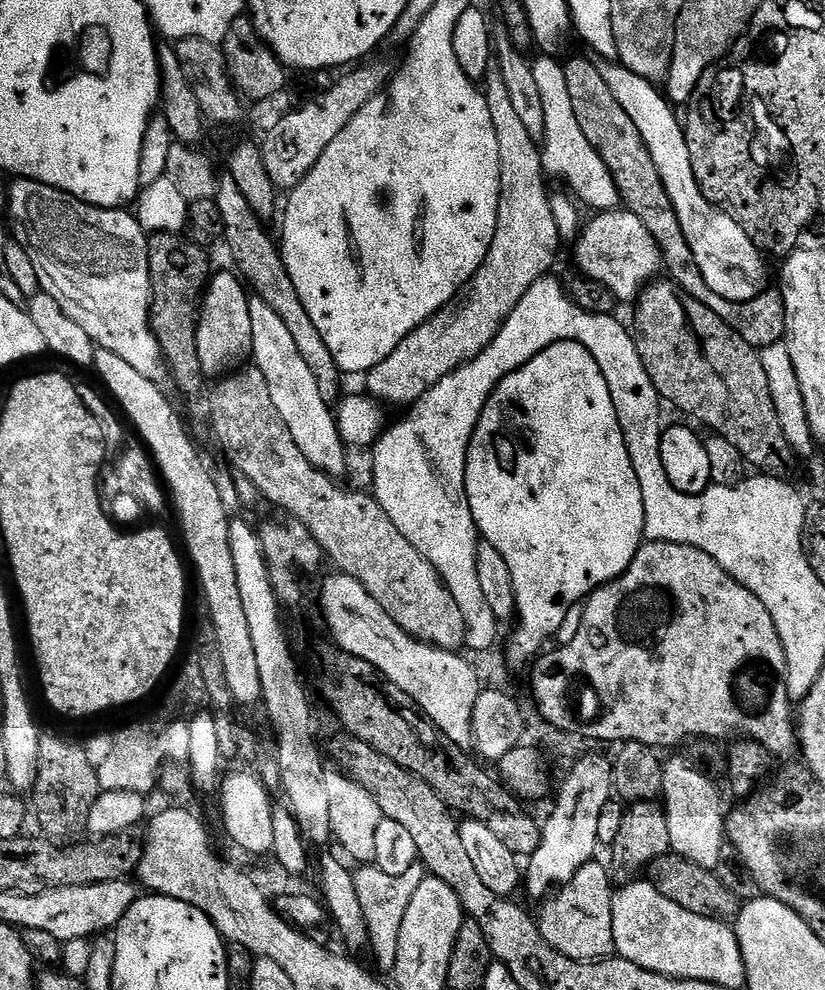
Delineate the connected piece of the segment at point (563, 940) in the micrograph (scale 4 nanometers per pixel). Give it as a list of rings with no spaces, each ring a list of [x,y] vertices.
[[[598,862],[582,866],[572,880],[544,904],[549,903],[541,910],[540,916],[538,912],[542,938],[546,938],[546,942],[550,942],[554,950],[566,954],[566,958],[595,962],[611,957],[616,952],[612,929],[614,887],[612,888],[611,883],[613,884],[613,881],[610,879],[609,869],[607,872]]]

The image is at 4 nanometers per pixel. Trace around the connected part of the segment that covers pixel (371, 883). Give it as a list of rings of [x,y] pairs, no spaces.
[[[417,862],[403,874],[386,874],[375,866],[360,866],[355,869],[354,875],[358,899],[369,930],[368,948],[376,959],[377,966],[382,971],[391,973],[398,962],[398,934],[402,934],[402,918],[405,918],[411,898],[426,877],[426,869]]]

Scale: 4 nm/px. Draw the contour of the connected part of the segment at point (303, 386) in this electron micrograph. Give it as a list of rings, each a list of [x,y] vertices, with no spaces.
[[[249,299],[251,329],[253,331],[251,359],[258,370],[262,370],[262,378],[266,378],[266,386],[270,386],[270,399],[274,402],[274,410],[286,422],[286,430],[298,442],[298,450],[306,454],[306,458],[319,472],[333,478],[348,468],[346,445],[340,437],[337,418],[329,401],[322,398],[318,390],[318,382],[314,382],[314,374],[306,367],[302,354],[298,354],[298,346],[290,330],[286,330],[282,318],[266,306],[260,299]]]

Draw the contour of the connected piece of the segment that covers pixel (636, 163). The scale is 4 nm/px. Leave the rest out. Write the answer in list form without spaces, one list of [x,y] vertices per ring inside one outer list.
[[[626,110],[580,112],[578,123],[582,126],[582,133],[590,140],[591,146],[611,170],[613,180],[620,191],[623,207],[638,218],[642,218],[642,226],[646,226],[654,242],[658,242],[667,275],[686,294],[694,297],[714,314],[718,314],[718,318],[722,318],[726,326],[730,326],[739,336],[746,338],[746,342],[750,342],[752,348],[759,350],[781,343],[784,339],[784,300],[779,291],[765,290],[752,300],[727,300],[722,298],[722,294],[714,294],[714,290],[706,286],[702,270],[698,270],[694,262],[694,250],[690,250],[690,242],[686,242],[686,234],[682,234],[682,226],[666,194],[666,186],[658,174],[658,166],[654,166],[654,158],[650,158],[650,150],[646,150],[642,134],[638,134],[638,126],[630,122],[630,114],[624,116],[625,112]]]

